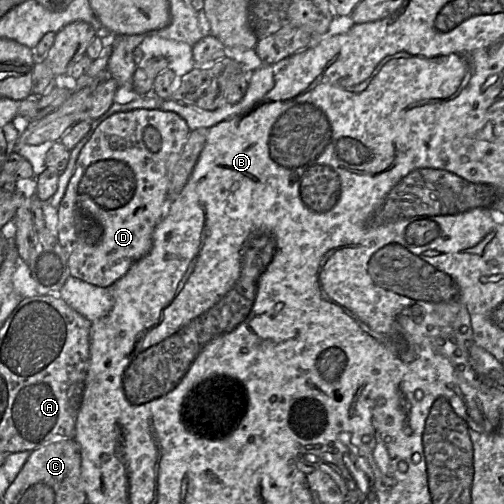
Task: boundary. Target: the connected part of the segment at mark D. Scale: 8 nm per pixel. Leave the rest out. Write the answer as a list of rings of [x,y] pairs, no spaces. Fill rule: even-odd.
[[[136,109],[127,112],[118,112],[103,121],[95,130],[94,134],[82,148],[76,162],[75,172],[72,175],[65,195],[58,208],[58,242],[65,254],[70,275],[82,281],[99,287],[110,287],[120,279],[130,267],[152,248],[152,235],[155,227],[163,218],[166,208],[170,203],[168,198],[168,171],[167,161],[171,155],[177,155],[184,148],[191,130],[186,121],[175,112],[162,111],[159,109]]]

